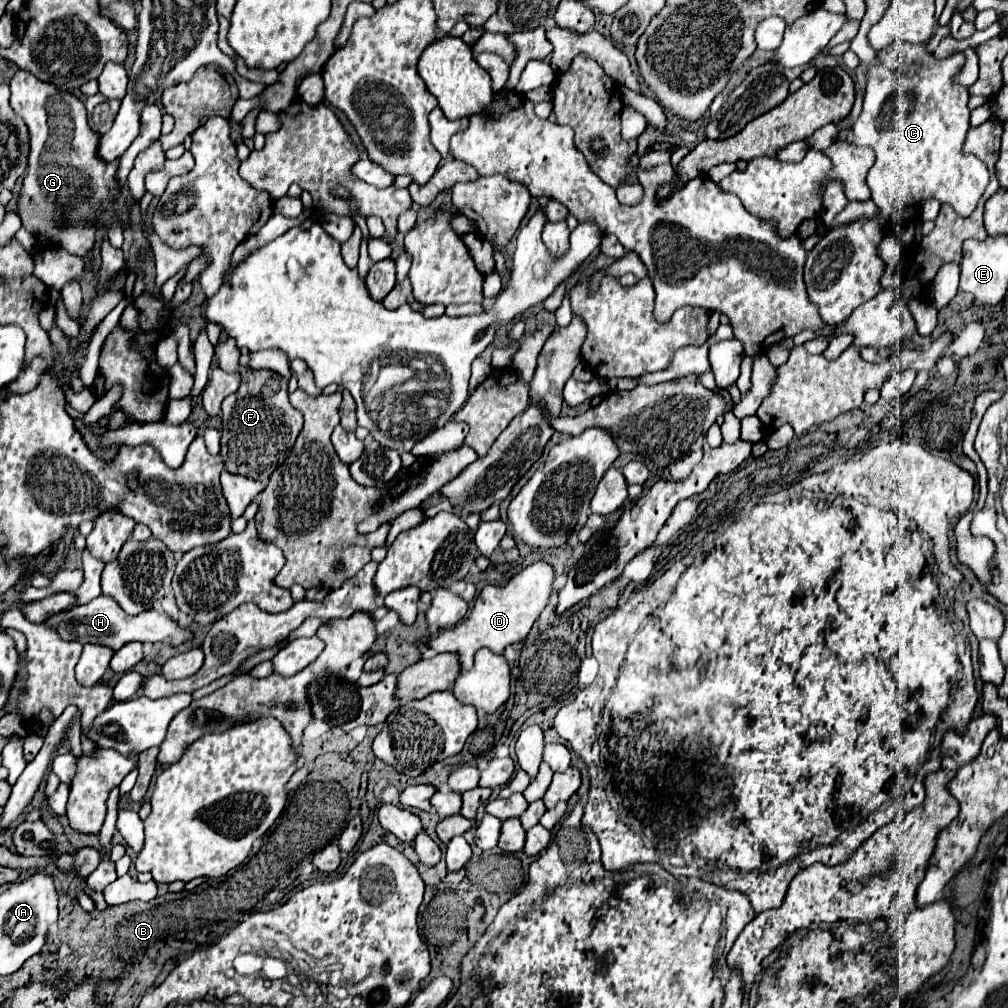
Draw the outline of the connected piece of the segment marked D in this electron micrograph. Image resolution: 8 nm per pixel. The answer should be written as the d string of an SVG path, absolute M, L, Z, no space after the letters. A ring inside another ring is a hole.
M538 561L526 567L516 577L512 577L510 583L504 587L486 585L476 597L468 619L462 619L458 625L442 631L438 637L424 641L424 645L434 649L436 653L456 653L460 671L468 671L470 665L474 663L474 653L480 647L486 647L494 653L502 653L508 645L526 639L534 621L548 603L548 597L552 593L552 581L554 581L554 569L548 563Z

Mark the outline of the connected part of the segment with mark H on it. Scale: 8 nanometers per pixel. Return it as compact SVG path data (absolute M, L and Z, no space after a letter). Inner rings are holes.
M106 595L96 597L88 605L74 607L72 611L62 611L62 613L50 617L50 621L46 621L46 625L56 625L56 629L60 631L62 637L68 637L72 641L78 639L78 643L82 643L82 645L96 643L96 645L106 645L114 651L118 651L122 645L126 645L130 641L140 641L140 643L164 643L166 641L168 645L178 647L194 637L192 629L182 627L178 621L168 617L164 611L146 609L138 615L128 615L120 609L120 605L112 597L106 597Z

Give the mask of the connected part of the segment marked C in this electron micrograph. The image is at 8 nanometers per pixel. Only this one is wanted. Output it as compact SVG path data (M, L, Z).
M888 45L878 51L880 65L868 69L868 85L864 95L862 113L854 121L854 145L866 145L874 149L876 163L868 173L868 187L872 191L872 201L880 209L880 217L888 223L894 223L904 217L906 211L914 205L922 205L926 199L938 199L940 203L948 203L960 217L970 217L976 209L978 199L982 197L990 173L978 157L962 155L962 141L966 137L966 129L970 129L968 117L968 87L958 85L952 77L962 69L964 55L952 55L944 61L938 61L932 53L922 45Z

